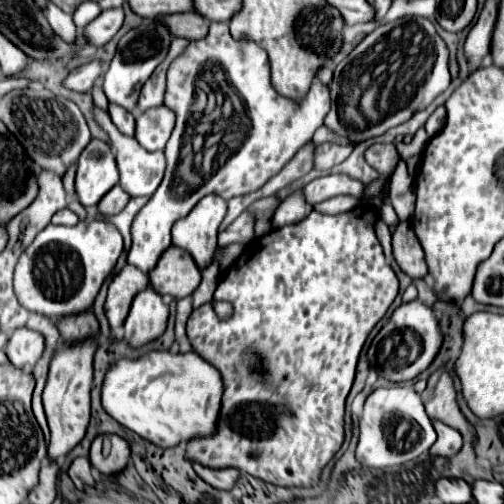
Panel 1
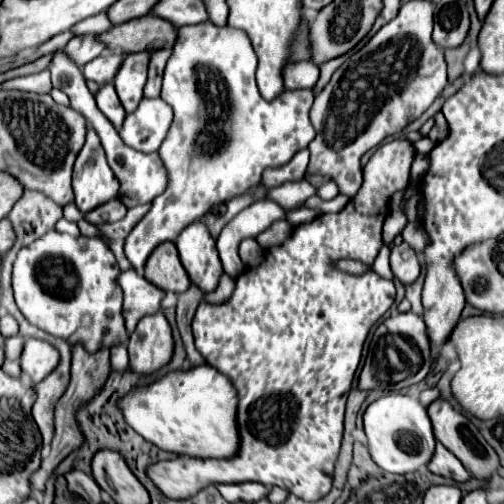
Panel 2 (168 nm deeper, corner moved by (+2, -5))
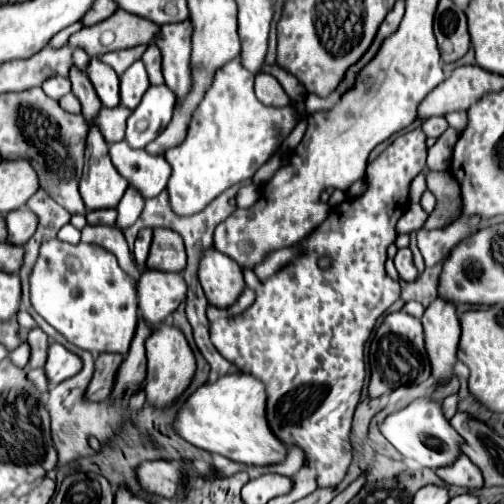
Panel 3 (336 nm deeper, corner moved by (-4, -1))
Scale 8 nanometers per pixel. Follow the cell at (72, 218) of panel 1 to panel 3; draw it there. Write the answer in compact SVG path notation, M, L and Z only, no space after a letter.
M65 224L65 226L59 230L57 238L63 240L63 242L69 242L69 244L79 244L79 240L81 240L81 232L79 232L75 226Z

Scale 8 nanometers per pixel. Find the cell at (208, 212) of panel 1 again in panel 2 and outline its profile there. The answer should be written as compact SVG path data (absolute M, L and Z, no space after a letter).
M193 222L177 236L175 244L191 282L201 288L203 294L213 292L223 274L223 266L209 230L203 224Z

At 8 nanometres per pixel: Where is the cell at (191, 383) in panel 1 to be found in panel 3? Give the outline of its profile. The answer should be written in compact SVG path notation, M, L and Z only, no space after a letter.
M223 374L215 382L205 382L177 408L173 430L185 442L203 448L211 454L225 456L243 464L275 464L285 460L287 448L267 432L263 420L263 384L249 374Z

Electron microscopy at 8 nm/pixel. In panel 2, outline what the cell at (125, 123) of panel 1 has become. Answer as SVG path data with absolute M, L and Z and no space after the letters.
M111 82L105 84L105 86L101 86L101 88L97 90L95 102L97 102L97 108L99 108L99 110L113 122L113 126L119 130L121 124L123 124L123 118L125 118L125 110L123 110L123 106L121 106L121 102L119 102L119 96L117 96L117 92L115 92L115 88L113 88Z

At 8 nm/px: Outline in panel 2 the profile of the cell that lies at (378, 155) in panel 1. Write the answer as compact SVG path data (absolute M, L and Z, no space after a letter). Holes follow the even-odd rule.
M397 138L393 142L387 142L383 146L377 148L377 152L369 158L369 162L363 168L363 186L359 188L359 192L349 200L349 204L339 212L339 214L321 214L317 216L313 222L309 224L299 224L291 238L285 240L285 244L269 248L265 252L265 262L257 268L249 268L245 270L239 278L237 278L237 288L233 292L233 296L219 306L201 302L197 308L197 314L193 318L193 336L195 336L195 346L201 352L201 356L207 360L209 366L217 368L219 372L223 372L225 376L231 378L233 386L239 392L239 412L237 412L237 422L239 422L239 434L241 434L241 450L235 458L229 460L201 460L201 458L191 458L191 456L179 456L173 460L165 460L165 462L157 462L151 464L147 468L147 476L151 478L151 482L171 500L187 500L191 496L195 496L199 490L211 486L211 484L227 484L227 482L261 482L265 486L281 486L285 490L289 490L291 494L315 502L319 498L323 498L329 490L331 490L331 482L333 482L333 470L335 470L335 462L339 456L339 448L341 448L341 438L343 438L343 414L345 414L345 404L347 404L347 396L351 390L351 382L355 376L355 370L359 366L361 360L361 350L363 350L363 342L371 330L371 326L391 308L393 300L395 300L395 284L391 280L381 278L377 272L371 270L381 246L383 246L383 238L381 238L381 226L383 220L387 216L387 204L389 198L397 192L409 186L409 168L415 156L415 148L409 140L405 138ZM341 258L351 258L351 260L361 260L363 264L369 266L369 270L361 276L351 276L347 272L335 270L331 266L333 260L341 260Z

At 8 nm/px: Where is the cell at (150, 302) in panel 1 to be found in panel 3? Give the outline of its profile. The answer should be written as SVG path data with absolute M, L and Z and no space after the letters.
M161 324L151 330L151 336L145 340L147 350L147 376L145 376L145 394L147 402L155 406L171 404L189 384L195 372L193 352L183 336L183 332L173 324Z

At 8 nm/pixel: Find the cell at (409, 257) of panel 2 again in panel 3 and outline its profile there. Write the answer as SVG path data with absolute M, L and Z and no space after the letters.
M401 248L397 252L397 256L395 256L395 268L397 268L401 280L413 282L419 276L419 272L417 272L417 268L413 264L413 252L409 248Z

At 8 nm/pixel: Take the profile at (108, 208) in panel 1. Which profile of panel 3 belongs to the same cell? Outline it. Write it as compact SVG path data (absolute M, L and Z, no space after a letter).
M107 208L107 210L87 212L87 222L89 224L109 224L109 226L115 226L115 222L117 222L117 210L115 208Z

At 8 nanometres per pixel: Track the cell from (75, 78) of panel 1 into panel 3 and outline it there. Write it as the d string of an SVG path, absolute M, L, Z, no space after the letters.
M135 46L135 48L131 48L131 50L127 48L127 50L119 50L119 52L109 52L109 54L99 56L99 60L105 62L107 66L111 66L111 68L121 76L133 62L137 62L137 60L143 56L145 48L147 48L147 46Z

